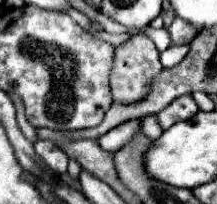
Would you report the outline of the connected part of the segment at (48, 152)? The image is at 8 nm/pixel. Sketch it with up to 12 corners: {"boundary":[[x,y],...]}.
{"boundary":[[50,140],[34,144],[36,154],[56,172],[64,174],[68,156]]}

